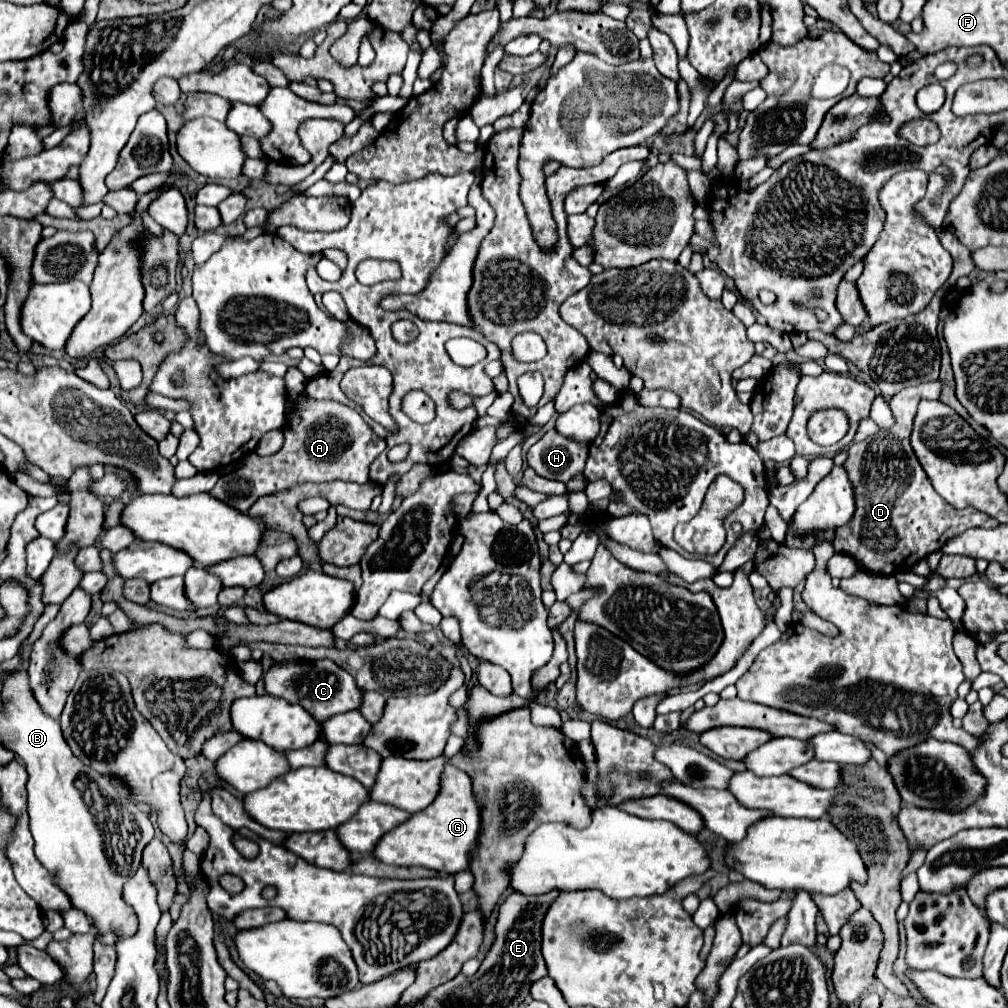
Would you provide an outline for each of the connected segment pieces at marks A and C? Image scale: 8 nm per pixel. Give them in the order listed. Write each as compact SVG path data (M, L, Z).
M289 367L285 373L285 387L293 411L287 413L287 423L283 427L283 447L267 457L249 453L235 471L219 477L211 491L213 497L239 511L247 511L257 497L285 491L299 483L329 483L339 479L363 485L369 481L369 465L385 449L385 441L375 435L355 409L339 401L313 401L309 393L305 393L305 385L307 377L297 367Z
M329 659L311 661L311 673L309 673L309 663L307 661L303 661L303 663L287 661L287 663L273 665L265 675L265 691L269 695L283 697L289 703L303 705L319 721L329 719L329 717L339 715L339 713L359 709L361 707L361 693L363 693L363 689L357 687L353 677Z

